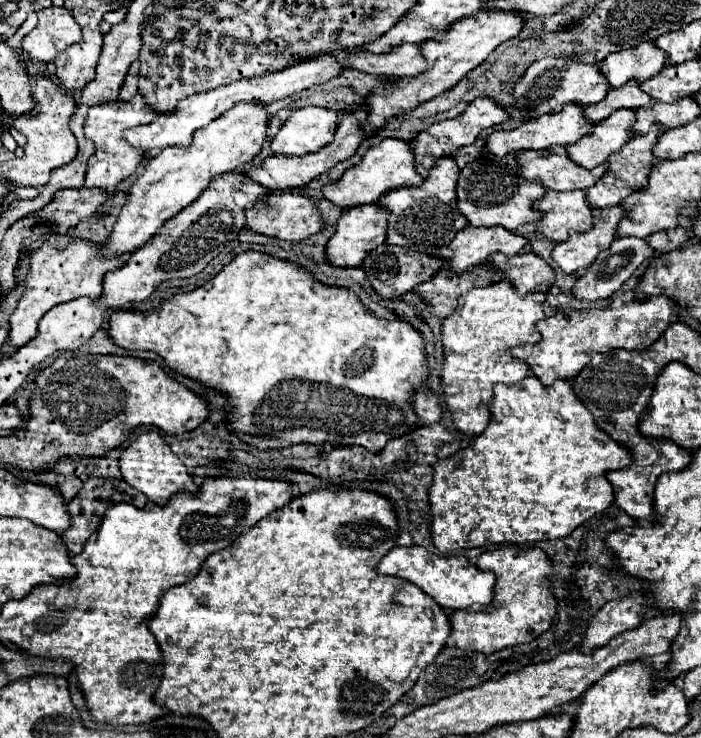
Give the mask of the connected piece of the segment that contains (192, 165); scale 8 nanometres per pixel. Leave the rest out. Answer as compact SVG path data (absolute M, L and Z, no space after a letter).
M234 104L228 112L212 120L206 128L194 134L194 142L188 150L182 148L166 148L158 156L154 156L146 168L144 174L132 184L128 200L118 216L118 222L114 224L112 234L104 242L104 256L116 256L134 252L140 246L144 246L152 236L180 212L180 208L186 208L208 188L208 184L228 172L240 170L240 166L252 162L260 152L264 142L270 136L270 114L266 110L266 104Z

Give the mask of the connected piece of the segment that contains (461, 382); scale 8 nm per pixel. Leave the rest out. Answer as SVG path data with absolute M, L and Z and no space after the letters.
M502 280L502 282L492 284L492 286L486 286L486 288L472 288L472 290L468 290L466 294L462 294L462 296L460 296L460 300L458 300L458 306L456 306L454 314L452 314L452 316L448 316L448 318L444 320L444 324L442 324L444 366L442 366L442 374L440 374L440 376L442 376L442 384L444 384L444 402L446 402L446 406L450 408L452 418L454 418L454 424L456 424L456 428L458 428L458 430L462 430L464 434L482 434L482 432L484 432L484 428L486 428L486 424L488 424L488 420L492 418L492 414L488 412L488 404L490 404L490 400L492 400L494 384L506 384L506 386L512 386L512 384L516 384L518 380L522 380L522 378L526 378L526 376L530 376L530 374L532 374L532 372L528 372L528 364L522 364L522 360L518 360L518 358L514 358L514 356L512 356L512 348L522 346L522 344L534 344L534 342L540 342L540 332L536 330L536 322L538 322L538 320L544 320L544 318L546 318L546 306L544 306L542 302L534 300L534 294L520 296L520 294L512 288L512 282L508 282L508 280Z

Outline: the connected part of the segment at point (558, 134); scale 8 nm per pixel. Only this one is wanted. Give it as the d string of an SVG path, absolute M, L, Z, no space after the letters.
M564 104L564 112L556 112L556 114L548 114L548 116L540 116L536 120L526 120L522 126L508 130L508 132L492 132L486 144L486 150L496 154L496 156L506 156L508 152L518 152L518 150L544 150L548 146L570 146L576 140L580 140L582 136L586 136L588 132L592 132L594 122L590 122L584 116L584 108L580 108L578 104Z

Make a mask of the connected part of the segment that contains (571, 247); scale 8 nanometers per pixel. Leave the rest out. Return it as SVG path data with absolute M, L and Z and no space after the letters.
M622 204L596 210L594 228L582 234L574 232L566 242L556 244L552 258L568 274L588 268L588 264L592 264L592 260L596 260L596 256L602 250L610 248L622 218L624 218Z

